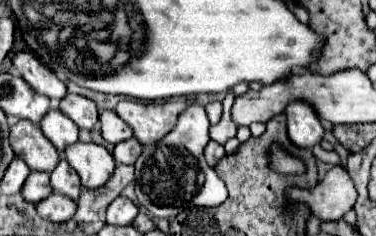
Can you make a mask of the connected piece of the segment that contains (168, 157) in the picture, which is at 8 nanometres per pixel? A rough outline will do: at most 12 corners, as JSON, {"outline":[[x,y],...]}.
{"outline":[[190,104],[136,160],[138,202],[156,218],[228,198],[206,164],[208,118]]}

